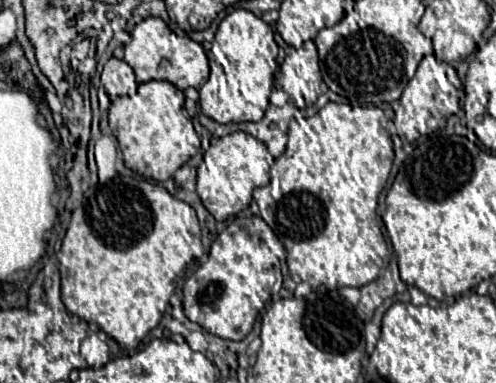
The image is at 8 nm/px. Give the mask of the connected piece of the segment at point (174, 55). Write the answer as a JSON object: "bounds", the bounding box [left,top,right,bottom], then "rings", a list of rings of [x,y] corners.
{"bounds":[124,17,210,91],"rings":[[[148,17],[134,27],[132,41],[124,47],[124,61],[134,69],[138,83],[162,79],[162,81],[174,83],[182,91],[186,87],[200,87],[202,83],[206,83],[210,73],[208,57],[202,45],[192,41],[190,37],[178,37],[158,17]]]}

